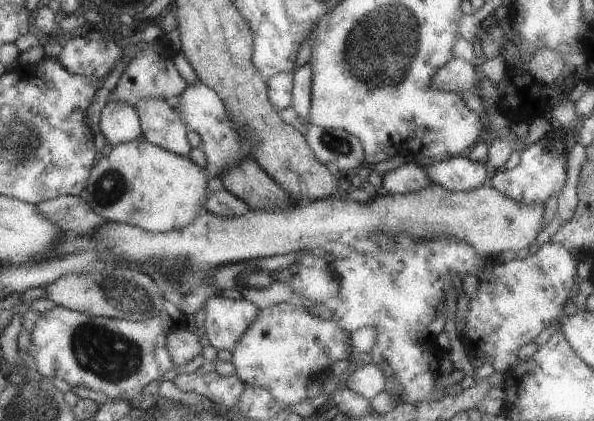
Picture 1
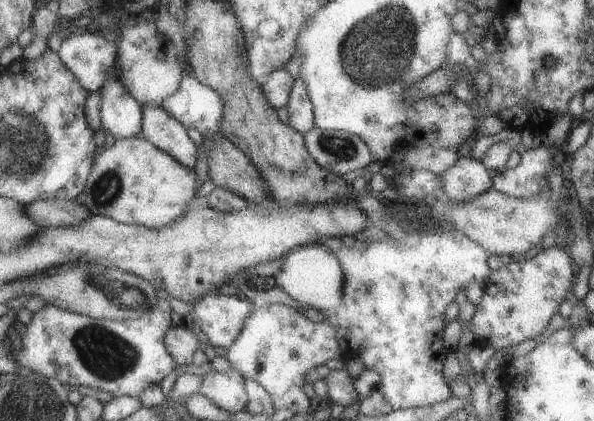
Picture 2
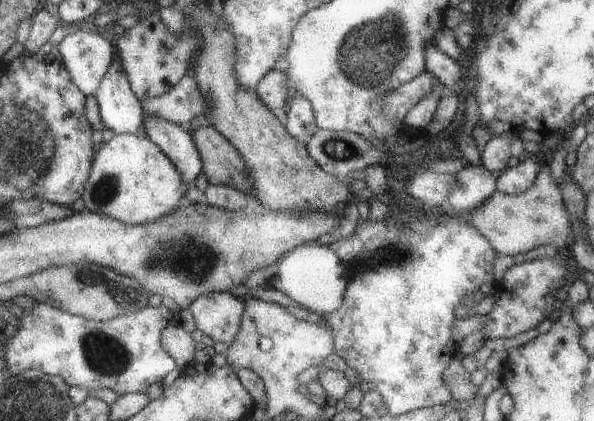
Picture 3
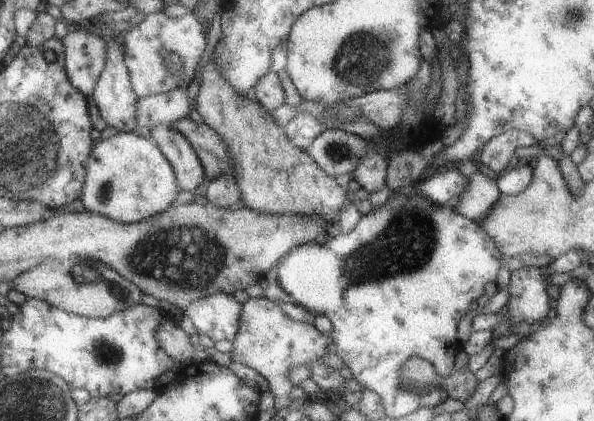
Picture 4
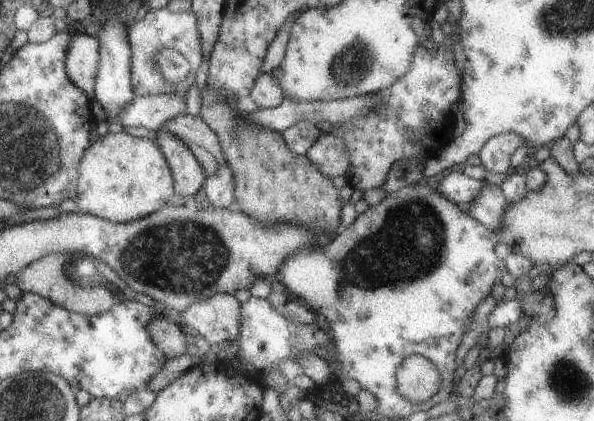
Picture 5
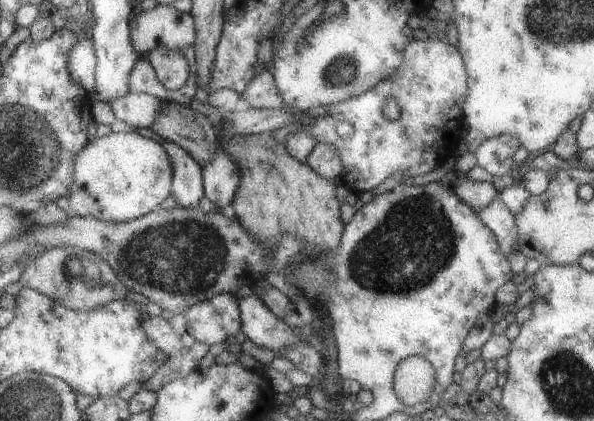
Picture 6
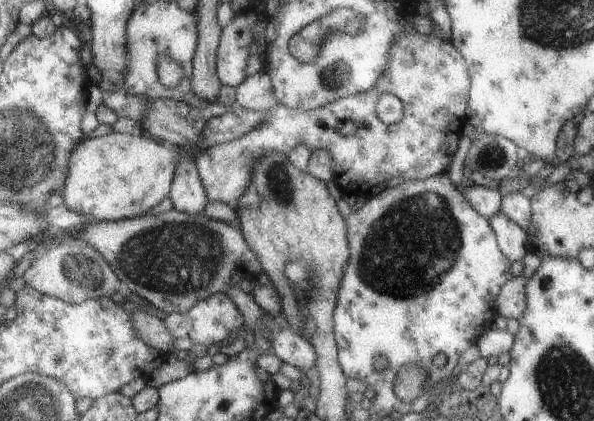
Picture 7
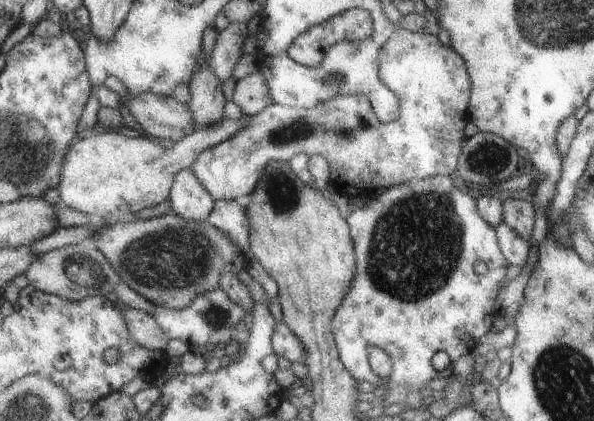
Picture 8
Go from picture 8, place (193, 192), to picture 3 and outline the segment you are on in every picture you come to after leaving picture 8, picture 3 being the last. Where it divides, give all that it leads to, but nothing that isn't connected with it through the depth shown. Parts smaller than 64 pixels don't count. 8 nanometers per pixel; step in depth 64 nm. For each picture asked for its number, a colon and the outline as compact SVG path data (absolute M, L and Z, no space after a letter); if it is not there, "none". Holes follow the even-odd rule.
3: M151 118L145 122L143 130L147 132L147 138L151 138L151 142L161 148L161 152L165 152L177 172L181 172L181 178L187 186L195 184L195 180L205 174L201 152L193 142L193 134L189 134L185 128Z
4: M157 126L151 138L169 160L175 176L179 192L195 192L205 180L205 164L201 164L197 152L189 144L189 138L175 132L171 126Z
5: M157 132L157 134L161 152L165 152L165 158L173 168L175 194L181 196L185 204L195 204L201 190L205 190L205 176L207 176L205 168L181 140L177 140L167 132Z
6: M165 142L163 144L171 158L175 168L175 180L173 180L173 198L179 208L199 208L201 200L205 198L205 174L203 166L189 154L183 146Z
7: M183 162L177 170L177 178L173 184L173 192L169 196L175 210L199 216L205 214L211 198L205 190L205 182L201 180L201 174L197 170L195 162Z

